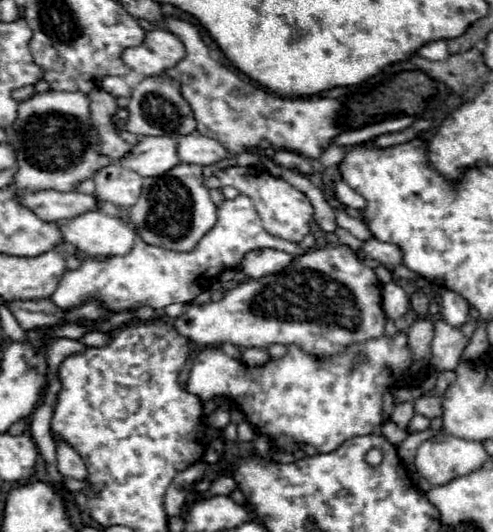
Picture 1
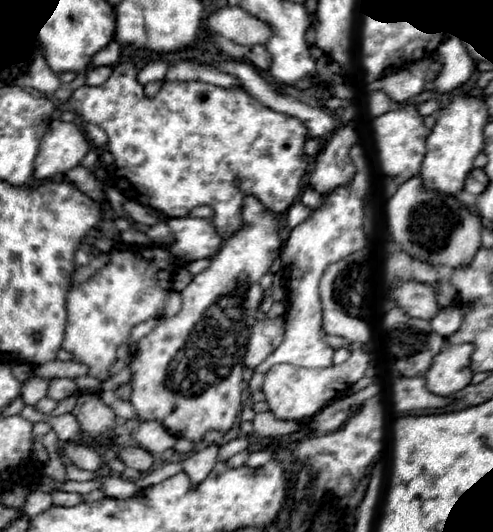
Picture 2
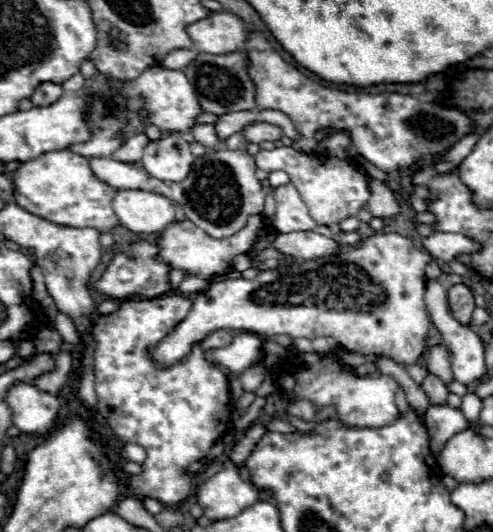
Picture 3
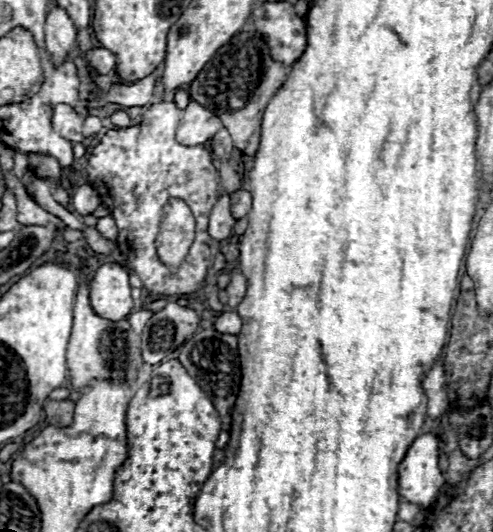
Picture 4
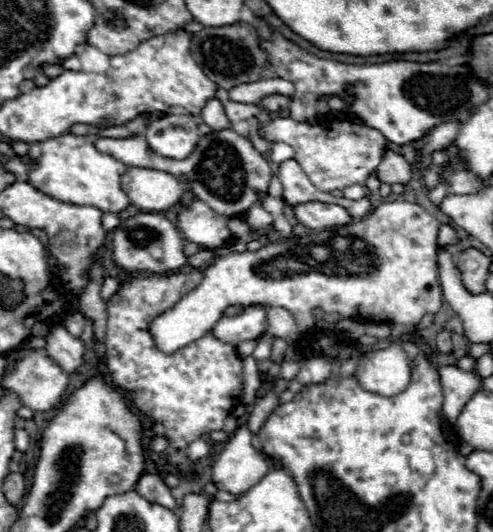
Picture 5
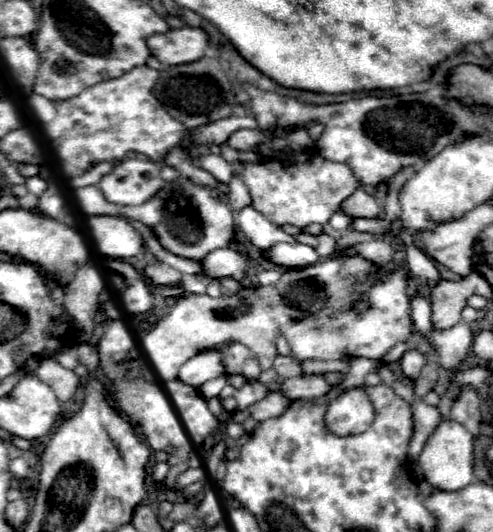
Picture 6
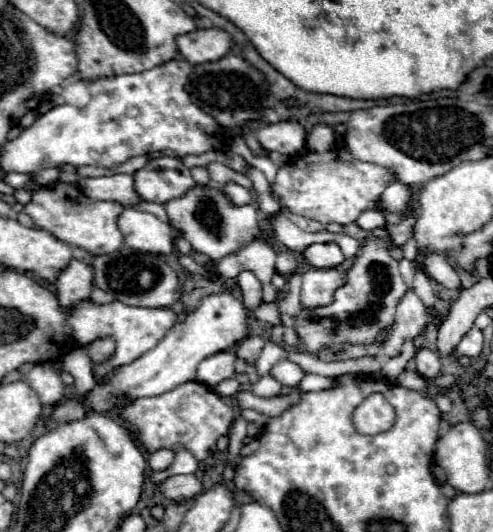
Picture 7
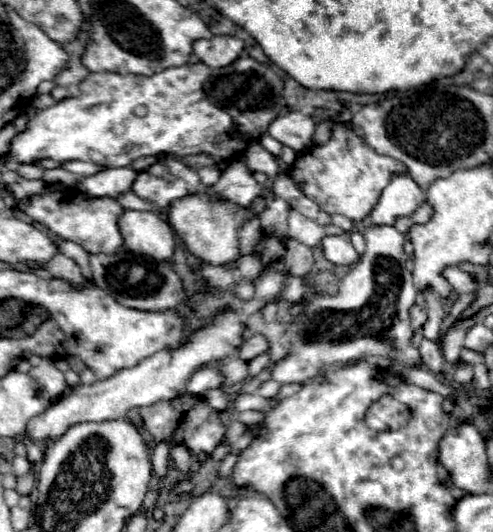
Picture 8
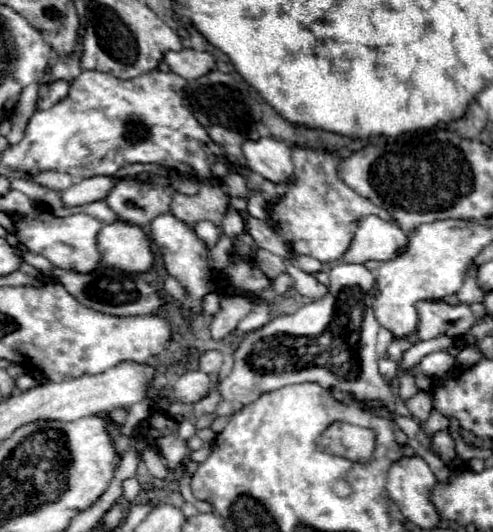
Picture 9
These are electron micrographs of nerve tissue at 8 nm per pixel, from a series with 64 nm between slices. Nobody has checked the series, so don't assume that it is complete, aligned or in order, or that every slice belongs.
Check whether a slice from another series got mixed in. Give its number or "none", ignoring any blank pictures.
4

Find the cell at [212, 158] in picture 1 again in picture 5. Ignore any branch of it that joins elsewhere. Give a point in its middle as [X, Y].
[275, 103]

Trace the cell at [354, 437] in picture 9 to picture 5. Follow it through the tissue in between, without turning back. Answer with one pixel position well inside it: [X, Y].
[386, 373]

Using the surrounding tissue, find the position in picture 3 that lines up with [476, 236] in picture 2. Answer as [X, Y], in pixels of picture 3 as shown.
[94, 70]

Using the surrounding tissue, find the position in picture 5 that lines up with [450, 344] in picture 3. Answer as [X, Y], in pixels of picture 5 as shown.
[460, 307]

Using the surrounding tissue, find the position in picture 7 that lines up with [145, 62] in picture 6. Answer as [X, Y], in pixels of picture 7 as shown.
[171, 57]

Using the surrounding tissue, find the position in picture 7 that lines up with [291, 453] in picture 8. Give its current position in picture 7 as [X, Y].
[287, 461]

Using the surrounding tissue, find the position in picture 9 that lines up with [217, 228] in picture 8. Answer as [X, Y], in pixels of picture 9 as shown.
[190, 241]

